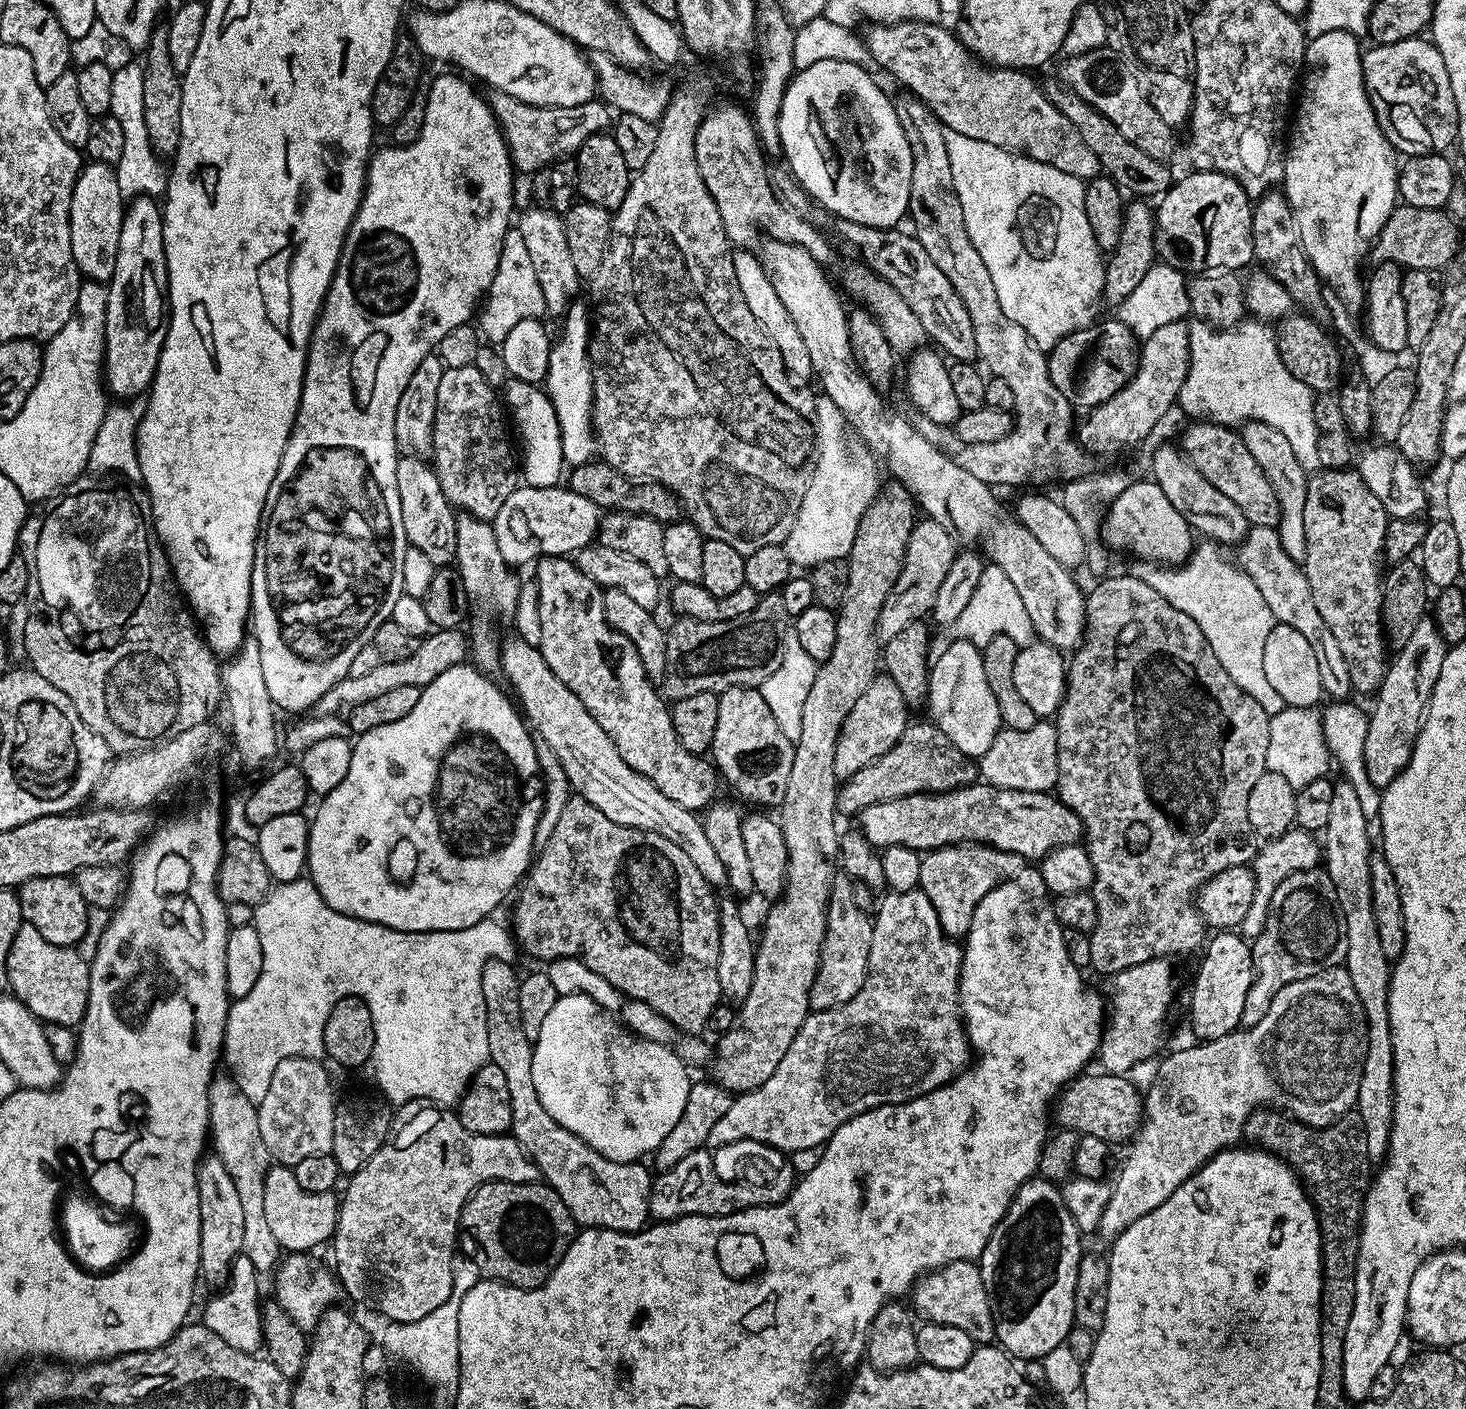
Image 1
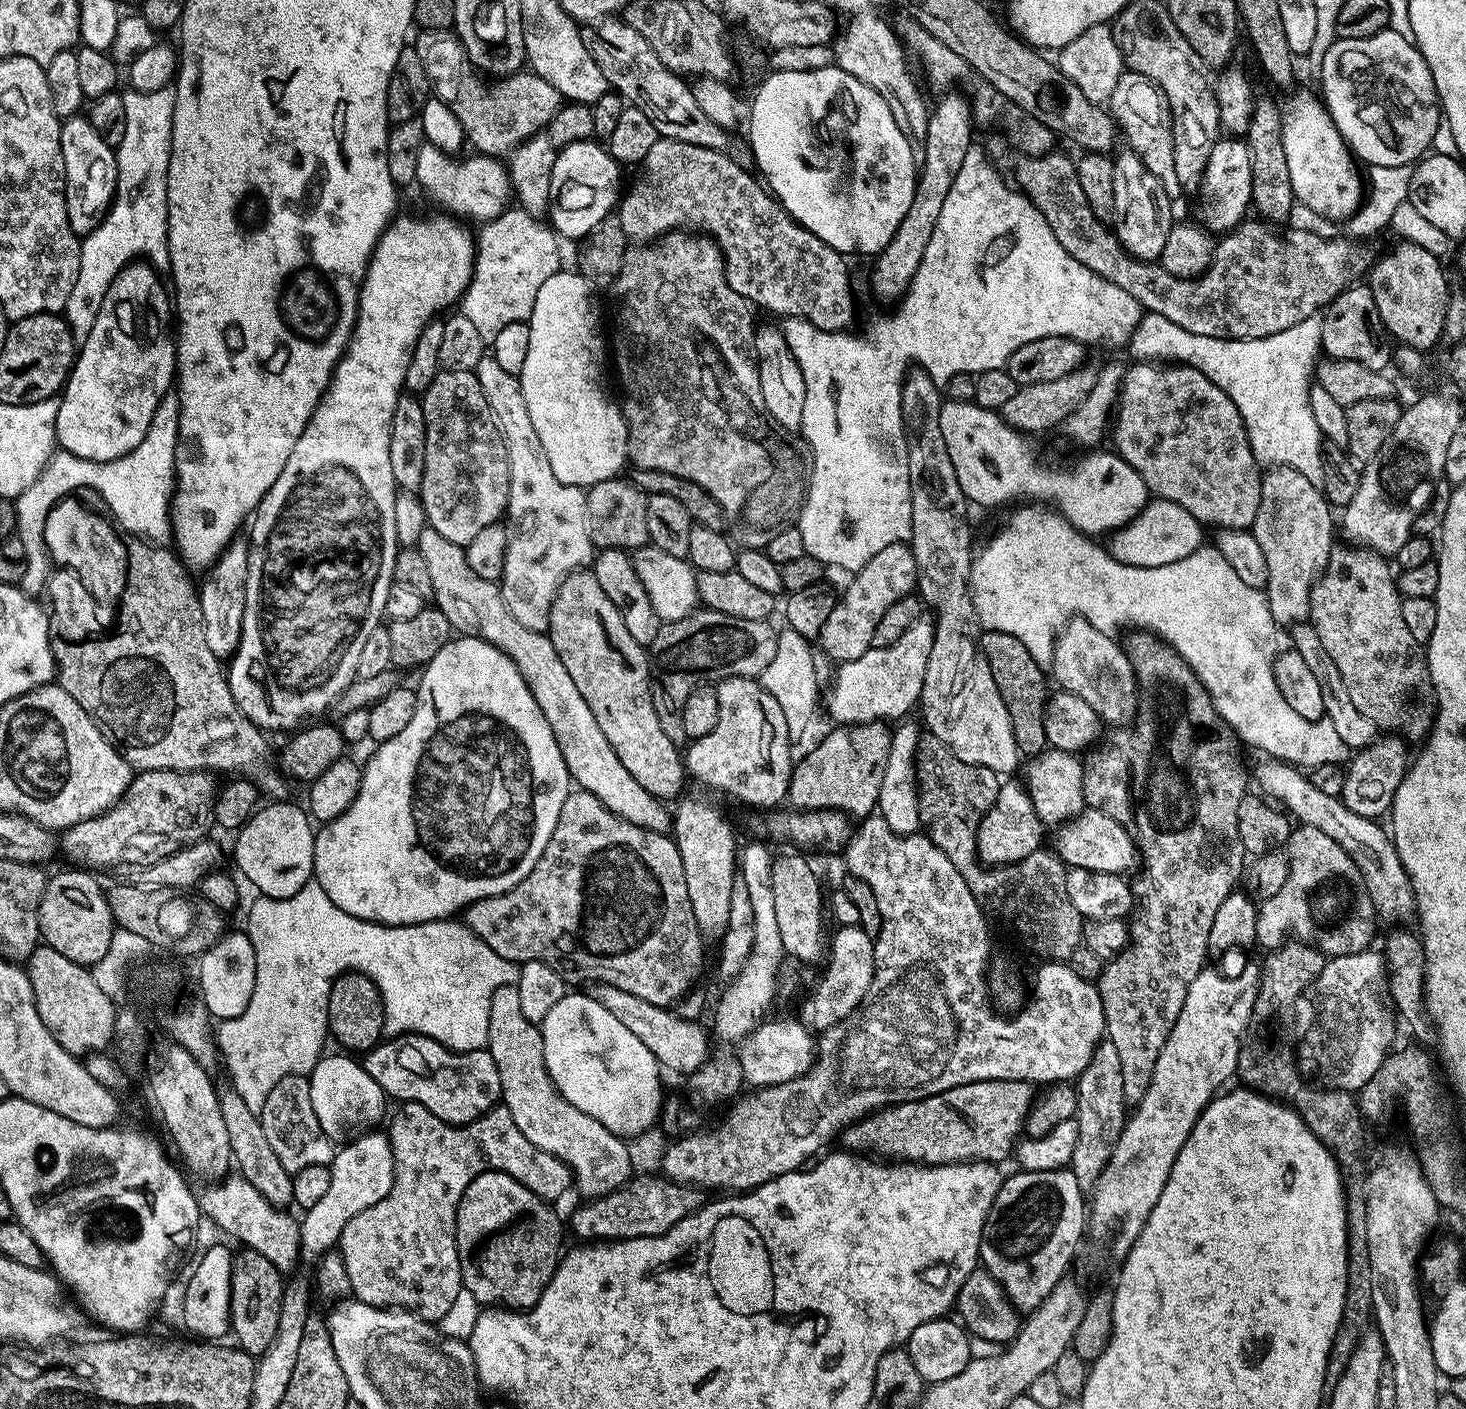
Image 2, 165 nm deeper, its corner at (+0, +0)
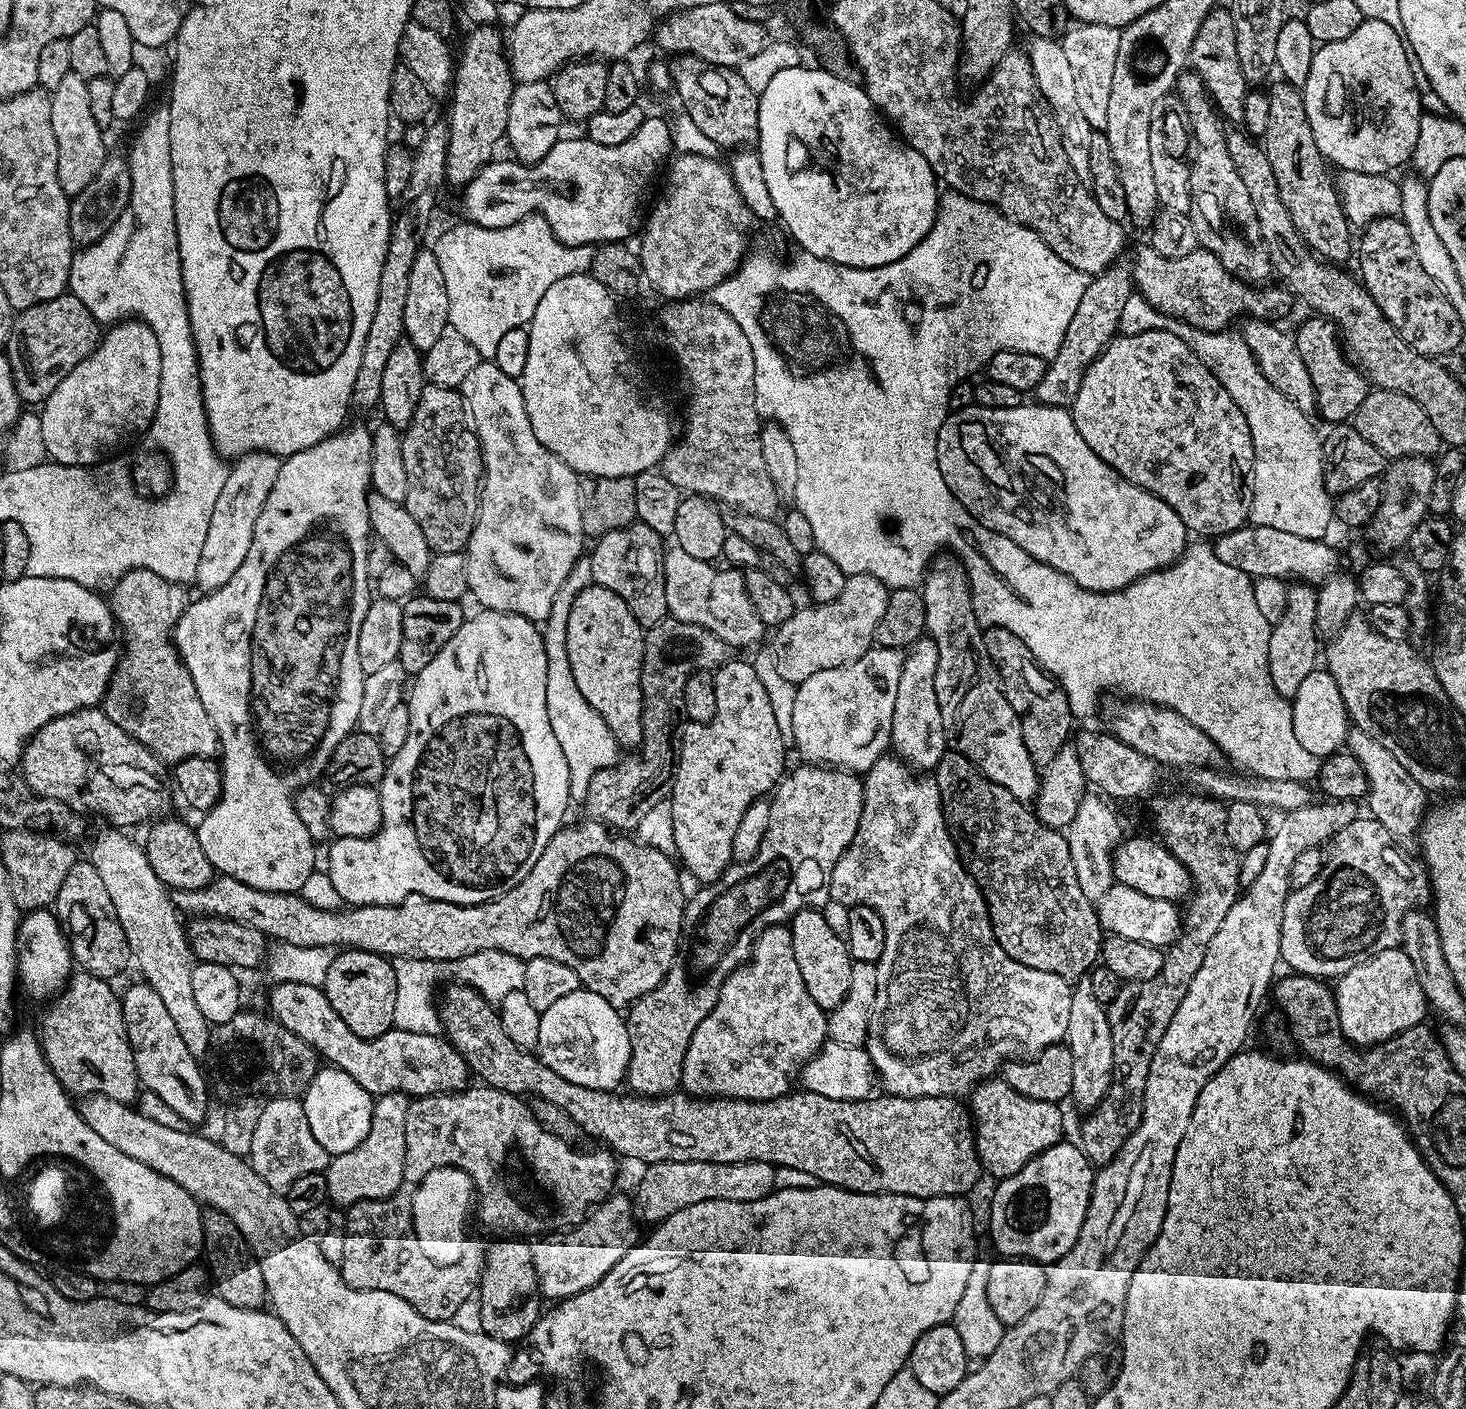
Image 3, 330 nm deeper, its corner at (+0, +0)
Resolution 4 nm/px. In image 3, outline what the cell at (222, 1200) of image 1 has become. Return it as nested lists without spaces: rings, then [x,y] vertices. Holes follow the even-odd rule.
[[[137,982],[122,992],[120,1005],[141,1085],[158,1094],[190,1126],[202,1123],[208,1112],[210,1086],[209,1083],[207,1086],[203,1074],[200,1073],[201,1061],[192,1056],[190,1050],[186,1050],[162,998],[150,985]]]

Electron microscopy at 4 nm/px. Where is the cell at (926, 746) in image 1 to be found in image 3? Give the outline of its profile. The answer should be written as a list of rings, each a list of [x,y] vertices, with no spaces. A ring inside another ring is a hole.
[[[951,750],[945,752],[934,769],[934,779],[940,791],[940,805],[944,811],[944,821],[948,824],[948,833],[952,835],[952,840],[956,843],[956,853],[959,854],[964,869],[971,874],[972,881],[977,884],[980,893],[984,895],[984,901],[988,907],[988,917],[992,923],[994,938],[998,942],[998,946],[1002,946],[1002,950],[1006,950],[1006,954],[1010,954],[1010,958],[1018,961],[1022,966],[1058,974],[1058,978],[1069,982],[1085,979],[1097,961],[1101,959],[1102,929],[1100,919],[1096,917],[1093,901],[1088,900],[1086,894],[1082,894],[1082,886],[1078,886],[1078,874],[1074,874],[1074,858],[1070,854],[1067,835],[1061,829],[1051,828],[1041,823],[1035,813],[1030,811],[1029,805],[1025,801],[1014,798],[1014,794],[1010,794],[1010,790],[1006,790],[1006,786],[998,786],[998,782],[990,782],[990,778],[982,775],[961,752]]]

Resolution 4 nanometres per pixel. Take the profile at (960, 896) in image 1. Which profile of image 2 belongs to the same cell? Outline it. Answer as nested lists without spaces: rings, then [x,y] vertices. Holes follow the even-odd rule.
[[[1001,783],[994,806],[982,818],[976,835],[976,853],[989,866],[1016,864],[1022,858],[1041,851],[1046,825],[1037,814],[1032,799],[1019,783]]]

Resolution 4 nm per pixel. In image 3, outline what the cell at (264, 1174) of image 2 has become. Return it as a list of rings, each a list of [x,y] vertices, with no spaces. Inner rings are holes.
[[[115,826],[103,827],[97,830],[92,840],[90,862],[102,877],[110,902],[114,902],[131,959],[140,967],[143,983],[150,985],[162,998],[186,1050],[194,1057],[207,1057],[212,1047],[212,1028],[202,1010],[198,1010],[194,998],[194,985],[190,982],[194,957],[188,946],[188,933],[181,913],[172,905],[169,889],[154,874],[145,849],[139,843],[136,845],[127,831]]]

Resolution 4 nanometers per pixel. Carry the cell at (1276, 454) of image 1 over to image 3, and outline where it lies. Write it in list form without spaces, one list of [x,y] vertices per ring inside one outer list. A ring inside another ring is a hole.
[[[1296,582],[1289,587],[1286,598],[1286,614],[1278,618],[1278,622],[1272,625],[1270,634],[1270,654],[1268,655],[1268,669],[1270,670],[1270,682],[1274,690],[1285,698],[1291,698],[1298,694],[1298,686],[1306,679],[1306,674],[1317,671],[1316,655],[1321,655],[1322,644],[1316,634],[1316,615],[1318,614],[1318,602],[1316,601],[1317,589],[1311,583]]]

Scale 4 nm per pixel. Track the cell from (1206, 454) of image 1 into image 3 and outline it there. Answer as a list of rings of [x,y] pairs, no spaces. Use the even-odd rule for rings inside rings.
[[[1168,328],[1130,334],[1129,336],[1117,335],[1100,351],[1099,358],[1093,360],[1091,366],[1084,372],[1082,386],[1078,386],[1078,394],[1072,399],[1070,411],[1074,418],[1074,426],[1078,426],[1078,434],[1082,434],[1082,438],[1086,438],[1086,446],[1090,446],[1090,450],[1094,450],[1094,454],[1098,454],[1098,458],[1102,458],[1102,462],[1110,465],[1122,478],[1142,486],[1158,498],[1162,498],[1162,502],[1166,502],[1166,506],[1170,506],[1170,510],[1174,510],[1174,514],[1178,514],[1178,518],[1182,518],[1189,533],[1196,535],[1197,532],[1200,535],[1197,537],[1200,538],[1208,538],[1204,536],[1217,538],[1230,534],[1231,531],[1236,531],[1249,523],[1254,446],[1250,438],[1250,426],[1246,422],[1246,414],[1242,414],[1242,410],[1238,410],[1238,406],[1234,402],[1234,398],[1230,398],[1226,386],[1222,386],[1220,379],[1199,360],[1184,336],[1183,338],[1175,336]]]

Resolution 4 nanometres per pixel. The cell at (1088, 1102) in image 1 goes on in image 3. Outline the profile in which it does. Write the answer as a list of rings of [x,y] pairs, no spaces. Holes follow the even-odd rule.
[[[452,982],[452,985],[439,997],[438,1011],[440,1013],[440,1027],[443,1035],[462,1054],[462,1058],[468,1063],[471,1075],[476,1076],[477,1081],[483,1082],[489,1088],[497,1088],[503,1092],[513,1092],[515,1096],[521,1098],[536,1097],[554,1106],[572,1120],[577,1129],[580,1128],[588,1136],[601,1136],[603,1143],[617,1157],[629,1156],[632,1160],[641,1160],[641,1165],[657,1164],[658,1162],[706,1162],[707,1164],[737,1164],[747,1160],[757,1160],[766,1162],[780,1170],[792,1169],[794,1171],[805,1171],[810,1174],[821,1185],[834,1188],[845,1188],[848,1192],[885,1192],[886,1194],[902,1194],[903,1196],[913,1196],[914,1198],[938,1198],[939,1196],[959,1196],[963,1197],[964,1192],[968,1192],[982,1177],[980,1159],[976,1153],[976,1133],[972,1123],[972,1117],[969,1109],[960,1105],[961,1101],[955,1096],[894,1096],[891,1094],[876,1094],[867,1100],[839,1100],[838,1098],[826,1098],[823,1094],[814,1094],[807,1090],[793,1090],[787,1092],[785,1096],[779,1096],[773,1100],[721,1100],[719,1098],[693,1098],[683,1090],[669,1092],[662,1096],[637,1096],[627,1094],[628,1096],[616,1096],[615,1091],[601,1090],[599,1088],[587,1088],[578,1086],[574,1082],[566,1082],[562,1074],[554,1074],[550,1066],[543,1064],[539,1055],[535,1051],[527,1048],[519,1048],[514,1042],[510,1042],[510,1034],[502,1030],[500,1013],[480,992],[476,992],[468,984]]]

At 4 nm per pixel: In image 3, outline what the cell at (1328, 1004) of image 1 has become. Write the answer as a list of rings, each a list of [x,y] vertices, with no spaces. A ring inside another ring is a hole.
[[[1401,947],[1382,950],[1382,954],[1374,954],[1354,970],[1346,970],[1335,981],[1334,991],[1342,1034],[1349,1044],[1357,1046],[1394,1038],[1402,1030],[1425,1023],[1424,1015],[1430,1012],[1426,994],[1418,986],[1418,974],[1414,974],[1414,966]]]

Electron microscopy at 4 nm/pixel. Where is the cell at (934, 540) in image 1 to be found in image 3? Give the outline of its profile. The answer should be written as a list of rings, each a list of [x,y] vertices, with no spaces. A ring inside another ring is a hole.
[[[854,574],[848,577],[842,594],[834,602],[822,605],[824,620],[812,620],[810,613],[801,611],[782,622],[775,629],[776,641],[770,644],[778,662],[778,674],[786,682],[799,686],[810,674],[818,674],[818,670],[834,670],[862,658],[862,654],[874,647],[874,630],[878,630],[878,622],[886,611],[889,591],[881,580],[870,574]]]

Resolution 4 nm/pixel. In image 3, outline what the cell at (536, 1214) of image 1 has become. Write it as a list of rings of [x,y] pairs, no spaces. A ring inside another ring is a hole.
[[[500,1238],[483,1261],[478,1289],[480,1298],[479,1331],[490,1338],[523,1341],[542,1315],[542,1297],[536,1287],[536,1271],[532,1269],[532,1244],[524,1238]]]

